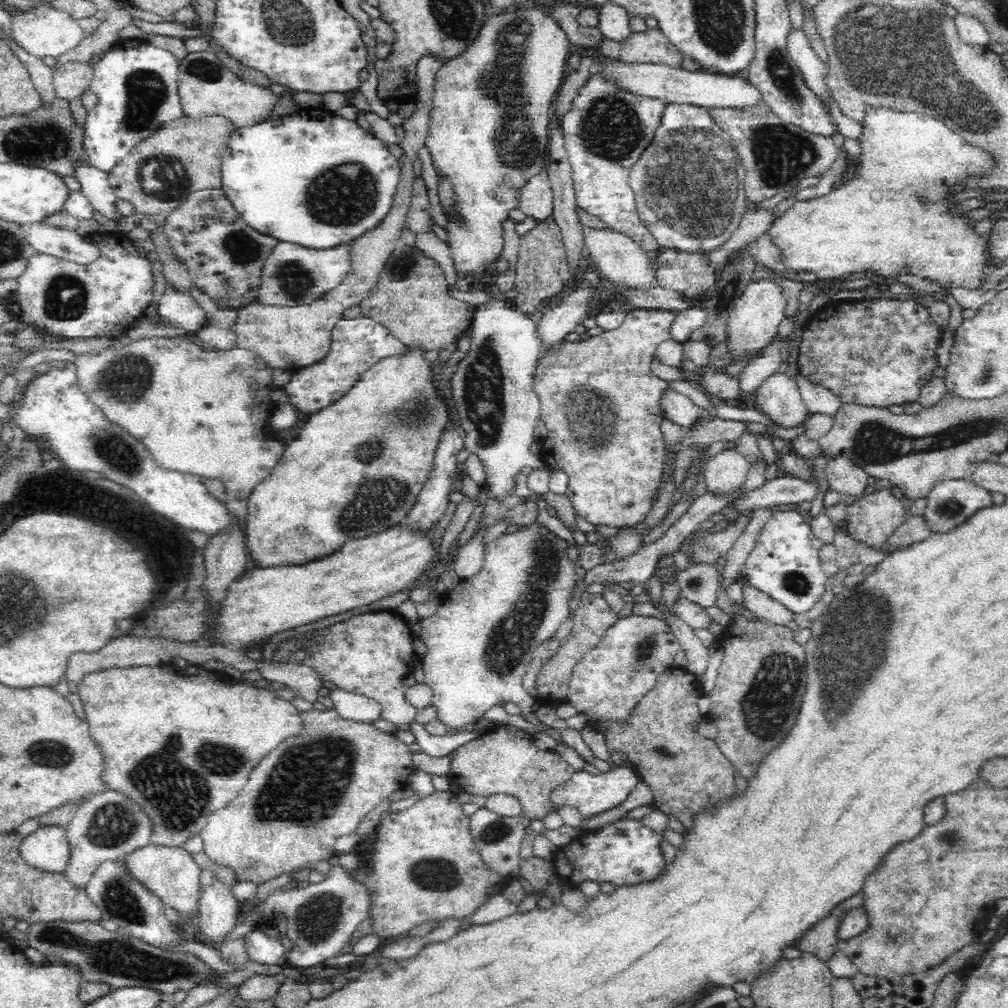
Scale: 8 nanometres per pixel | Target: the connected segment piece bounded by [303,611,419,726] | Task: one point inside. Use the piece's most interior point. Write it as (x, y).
(371, 654)

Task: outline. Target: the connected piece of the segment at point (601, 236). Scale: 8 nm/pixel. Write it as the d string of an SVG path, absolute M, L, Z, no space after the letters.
M583 226L582 232L585 244L590 251L591 266L600 272L602 278L612 283L618 283L618 285L630 287L655 286L656 277L651 272L646 253L628 235L620 231L613 231L608 227L592 228Z

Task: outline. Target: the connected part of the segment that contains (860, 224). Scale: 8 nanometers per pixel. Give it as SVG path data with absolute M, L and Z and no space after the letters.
M870 108L862 128L862 139L858 141L861 154L854 178L826 196L797 200L767 228L766 236L780 250L778 260L785 270L814 272L818 279L841 278L852 272L873 272L884 278L910 274L929 278L943 289L980 288L990 272L990 268L985 268L987 235L978 235L971 220L962 213L946 214L944 210L954 206L954 202L946 202L945 198L964 190L960 187L962 178L991 169L988 155L967 144L963 136L949 130L942 122L917 113L882 108L872 111Z

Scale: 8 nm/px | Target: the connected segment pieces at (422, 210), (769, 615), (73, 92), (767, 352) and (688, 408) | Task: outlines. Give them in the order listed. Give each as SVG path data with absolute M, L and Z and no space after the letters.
M416 171L416 176L411 193L411 204L405 216L405 227L412 232L432 231L430 223L430 204L428 201L429 192L427 192L425 182L421 174Z
M743 583L744 601L742 604L756 615L758 619L770 622L771 624L788 625L793 615L792 610L786 606L776 603L772 597L750 584Z
M68 61L54 65L53 73L55 94L71 101L89 88L94 67L88 61Z
M776 334L774 344L770 344L768 348L764 348L764 354L758 360L752 360L737 375L740 394L750 394L750 392L757 391L766 378L776 373L776 370L782 364L780 356L781 346L782 344L779 344L779 335Z
M670 388L664 392L660 404L664 418L675 422L684 430L696 424L702 416L702 408Z

